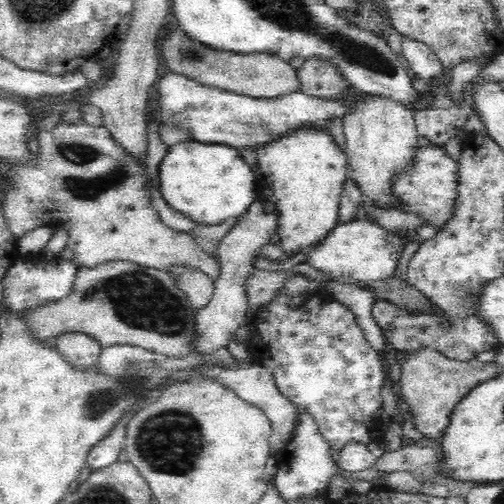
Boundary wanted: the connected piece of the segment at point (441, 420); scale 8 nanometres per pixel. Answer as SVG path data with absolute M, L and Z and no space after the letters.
M431 346L408 350L400 358L400 363L400 387L397 388L401 389L401 396L408 405L408 412L413 417L416 428L429 439L439 438L444 434L450 424L452 411L475 386L500 373L494 361L482 362L475 357L470 360L456 360Z

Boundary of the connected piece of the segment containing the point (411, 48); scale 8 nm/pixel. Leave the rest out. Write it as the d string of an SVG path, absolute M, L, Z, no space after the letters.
M402 36L402 53L408 61L409 67L425 82L440 82L442 80L443 64L436 57L432 49L421 41L408 36Z

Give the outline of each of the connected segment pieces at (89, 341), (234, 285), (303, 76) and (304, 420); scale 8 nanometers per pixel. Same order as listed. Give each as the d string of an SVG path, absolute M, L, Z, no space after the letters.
M65 331L54 338L58 350L78 368L95 367L102 345L91 334L83 331Z
M257 198L250 205L248 212L245 212L238 218L237 223L220 241L216 256L220 263L220 276L215 280L213 297L202 310L198 311L195 320L195 336L197 336L195 338L195 346L197 346L197 350L202 354L212 354L212 352L218 350L218 348L227 346L229 343L228 340L234 338L239 326L247 324L246 314L249 309L248 292L250 292L247 282L257 269L255 265L256 261L264 257L263 254L261 254L261 250L270 243L270 238L272 238L273 233L277 232L278 227L277 206L269 200Z
M320 59L305 60L297 71L298 91L323 99L332 100L342 94L350 82L339 75L336 67Z
M304 410L298 412L298 420L294 424L292 438L284 447L279 455L279 467L275 476L275 486L284 501L294 500L294 498L317 497L320 491L327 491L331 480L334 477L341 477L338 474L337 462L330 454L329 444L324 440L319 426L316 424L314 417Z

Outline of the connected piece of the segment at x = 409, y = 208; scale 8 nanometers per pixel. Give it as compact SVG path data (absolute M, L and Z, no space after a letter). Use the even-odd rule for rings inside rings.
M434 144L417 147L414 162L394 174L390 180L390 191L398 201L400 210L422 219L422 225L434 227L439 233L453 217L459 197L459 161L454 160L444 146Z

